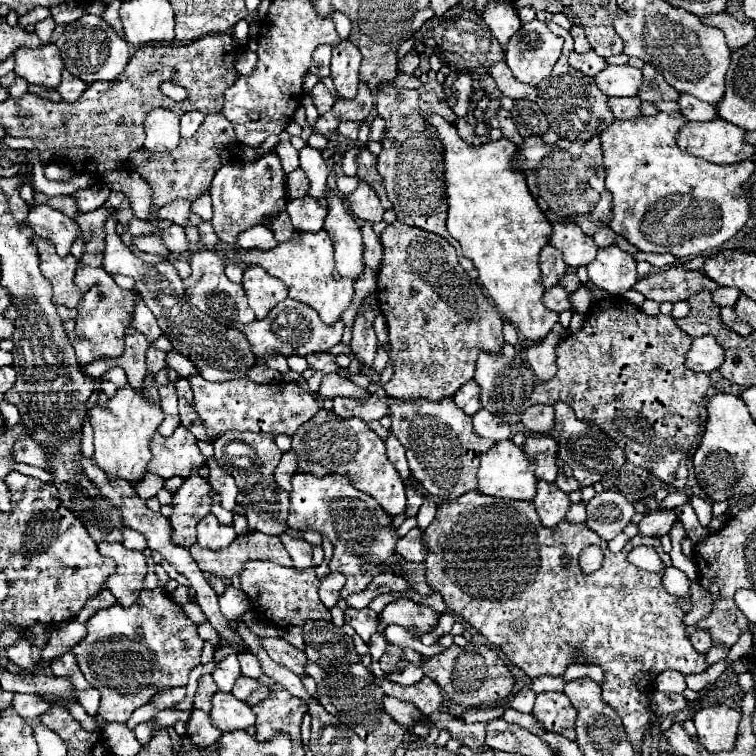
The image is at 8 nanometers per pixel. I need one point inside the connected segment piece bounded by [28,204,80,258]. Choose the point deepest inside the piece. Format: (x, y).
(45, 221)

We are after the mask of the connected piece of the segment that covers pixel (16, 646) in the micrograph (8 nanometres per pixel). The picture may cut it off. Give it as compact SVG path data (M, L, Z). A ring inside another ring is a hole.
M20 638L18 642L14 642L8 650L6 650L6 658L14 664L18 664L20 668L24 668L28 674L40 674L40 666L34 664L32 656L30 656L30 646L32 642L26 638Z

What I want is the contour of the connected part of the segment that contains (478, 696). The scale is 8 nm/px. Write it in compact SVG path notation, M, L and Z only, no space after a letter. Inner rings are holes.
M466 644L464 648L460 646L450 646L446 652L434 658L424 658L422 670L426 676L436 680L448 698L464 708L474 708L474 706L496 706L508 702L512 690L514 690L514 678L510 668L498 658L498 654L486 646L476 646L476 644Z

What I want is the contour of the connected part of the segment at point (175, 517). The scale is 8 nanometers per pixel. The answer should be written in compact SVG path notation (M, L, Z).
M198 474L190 476L174 494L174 514L170 516L172 542L184 548L196 544L196 524L210 512L212 486Z

